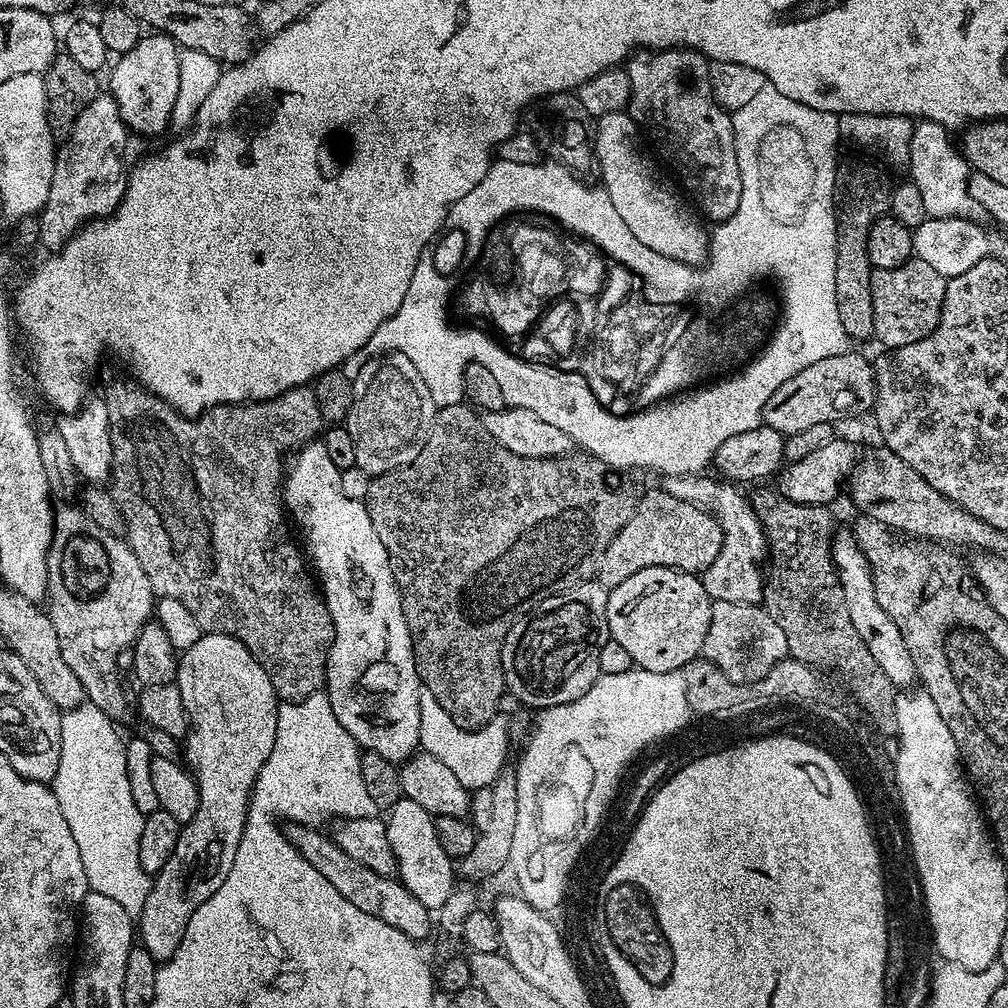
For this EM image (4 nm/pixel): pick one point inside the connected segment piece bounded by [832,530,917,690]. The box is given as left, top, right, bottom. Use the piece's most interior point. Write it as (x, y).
(879, 633)

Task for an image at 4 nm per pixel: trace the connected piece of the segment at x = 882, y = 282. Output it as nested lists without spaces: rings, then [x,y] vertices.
[[[915,258],[908,260],[902,266],[893,268],[878,268],[872,273],[872,301],[874,302],[874,330],[873,337],[881,340],[885,349],[891,350],[910,346],[910,342],[918,342],[926,338],[938,326],[940,321],[940,307],[946,298],[946,286],[948,280],[934,270],[934,266],[929,266],[927,262],[922,262]]]

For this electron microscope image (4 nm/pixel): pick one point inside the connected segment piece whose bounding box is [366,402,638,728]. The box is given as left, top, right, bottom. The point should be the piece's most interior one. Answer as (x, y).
(477, 537)

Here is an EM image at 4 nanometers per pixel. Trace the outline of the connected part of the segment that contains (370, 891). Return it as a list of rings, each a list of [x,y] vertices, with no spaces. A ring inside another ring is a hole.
[[[295,822],[287,826],[288,841],[306,862],[310,862],[310,866],[314,866],[314,870],[318,870],[318,874],[322,874],[322,878],[326,878],[326,882],[330,882],[330,886],[334,886],[334,890],[338,890],[338,894],[342,894],[342,898],[346,898],[346,902],[394,926],[396,930],[402,930],[402,934],[414,941],[424,942],[432,928],[434,932],[433,913],[426,906],[422,906],[422,902],[418,902],[418,898],[414,898],[414,894],[410,894],[410,890],[406,890],[406,886],[399,879],[378,874],[370,870],[370,866],[362,866],[362,862],[350,858],[346,850],[339,848],[331,835],[323,836],[316,826]]]

